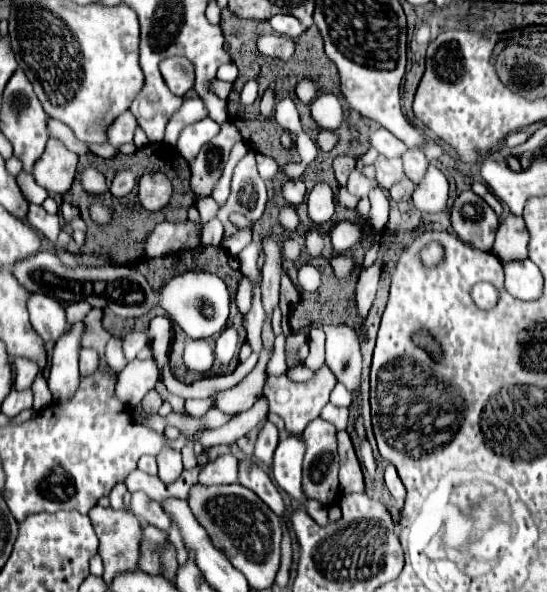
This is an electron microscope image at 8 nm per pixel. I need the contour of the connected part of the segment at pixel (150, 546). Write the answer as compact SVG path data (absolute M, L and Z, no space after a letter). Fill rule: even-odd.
M143 527L143 539L141 539L141 561L139 567L145 573L161 575L161 553L169 543L169 535L157 527Z

